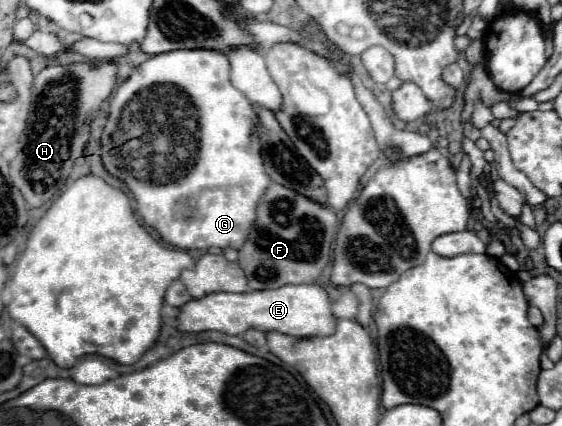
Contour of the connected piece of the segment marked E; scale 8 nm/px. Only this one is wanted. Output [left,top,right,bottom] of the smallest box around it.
[177,285,335,337]

